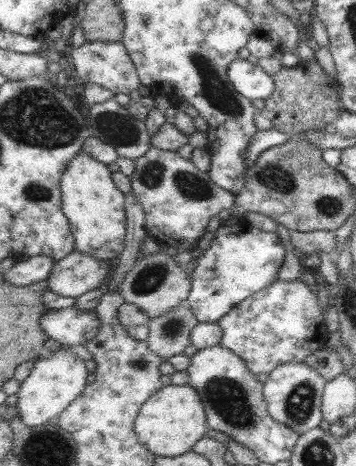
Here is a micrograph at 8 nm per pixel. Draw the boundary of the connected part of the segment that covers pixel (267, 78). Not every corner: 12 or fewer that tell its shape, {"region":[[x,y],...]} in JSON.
{"region":[[232,62],[230,81],[246,98],[266,100],[277,90],[258,63]]}

